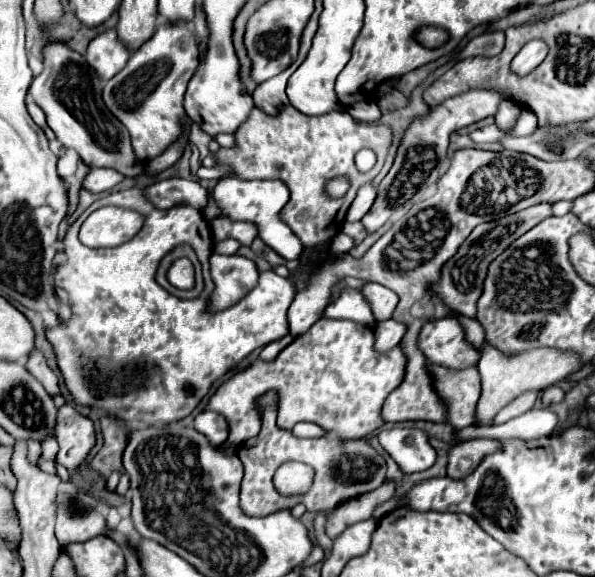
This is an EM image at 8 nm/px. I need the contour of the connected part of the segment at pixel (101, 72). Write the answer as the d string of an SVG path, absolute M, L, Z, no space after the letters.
M109 29L109 31L97 35L89 43L87 55L85 55L89 65L97 71L97 75L103 81L109 81L111 77L115 77L127 65L129 57L131 57L131 51L119 39L115 29Z

